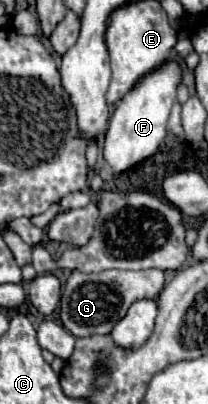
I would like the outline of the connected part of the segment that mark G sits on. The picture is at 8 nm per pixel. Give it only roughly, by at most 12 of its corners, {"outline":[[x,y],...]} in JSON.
{"outline":[[162,269],[72,271],[60,319],[74,337],[104,335]]}

